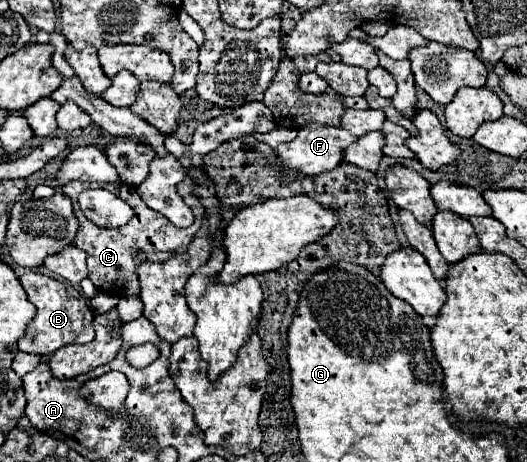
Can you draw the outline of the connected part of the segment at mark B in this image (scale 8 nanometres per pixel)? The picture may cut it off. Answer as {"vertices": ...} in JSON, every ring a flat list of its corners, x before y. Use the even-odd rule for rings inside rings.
{"vertices":[[40,271,24,273,20,277,20,283,26,289,28,299,38,309,36,317,26,327,24,337,18,339,20,351,34,353,34,355,50,355,68,343,90,343,94,339,94,327,92,327,94,313,92,313,88,301,72,285,52,279]]}

